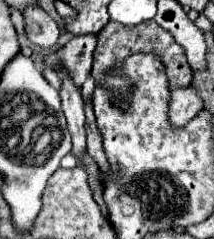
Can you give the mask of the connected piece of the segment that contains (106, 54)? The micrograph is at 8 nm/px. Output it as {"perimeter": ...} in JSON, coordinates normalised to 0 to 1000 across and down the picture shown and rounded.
{"perimeter":[[[720,84],[636,100],[636,109],[570,109],[551,92],[505,92],[486,109],[486,126],[458,134],[458,192],[439,209],[439,276],[430,276],[430,318],[449,335],[449,360],[523,360],[523,377],[561,377],[561,402],[579,418],[607,410],[598,377],[598,326],[579,318],[514,318],[514,301],[533,301],[579,243],[598,243],[598,226],[636,226],[636,218],[710,218],[729,234],[748,234],[748,251],[766,259],[766,293],[776,293],[776,326],[785,326],[785,368],[794,377],[832,377],[832,368],[869,368],[897,351],[897,293],[869,259],[869,226],[850,209],[850,192],[832,192],[813,176],[813,159],[748,117]]]}

